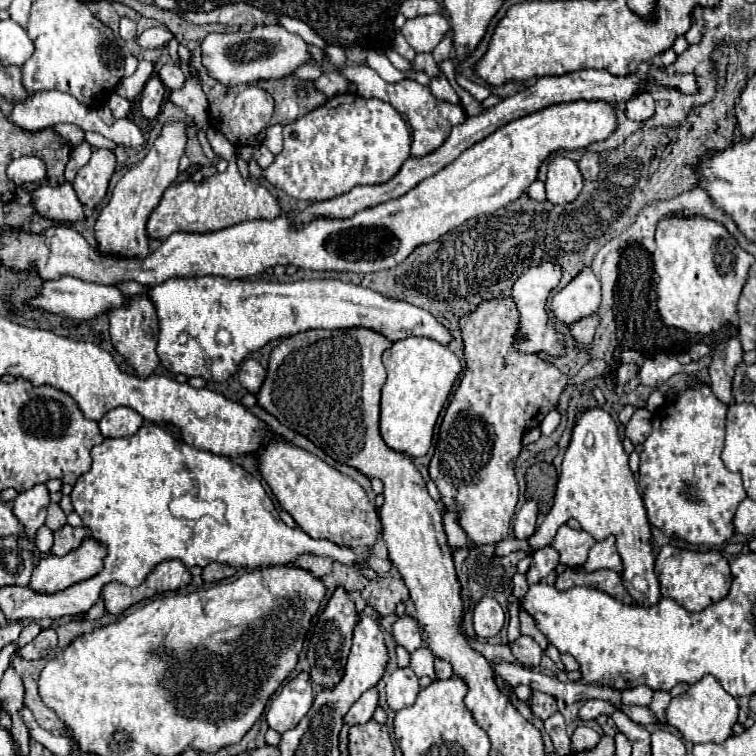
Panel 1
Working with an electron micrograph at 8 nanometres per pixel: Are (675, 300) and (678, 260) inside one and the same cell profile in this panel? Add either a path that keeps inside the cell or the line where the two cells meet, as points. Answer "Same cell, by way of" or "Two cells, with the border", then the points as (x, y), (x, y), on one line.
Same cell, by way of (667, 280)

